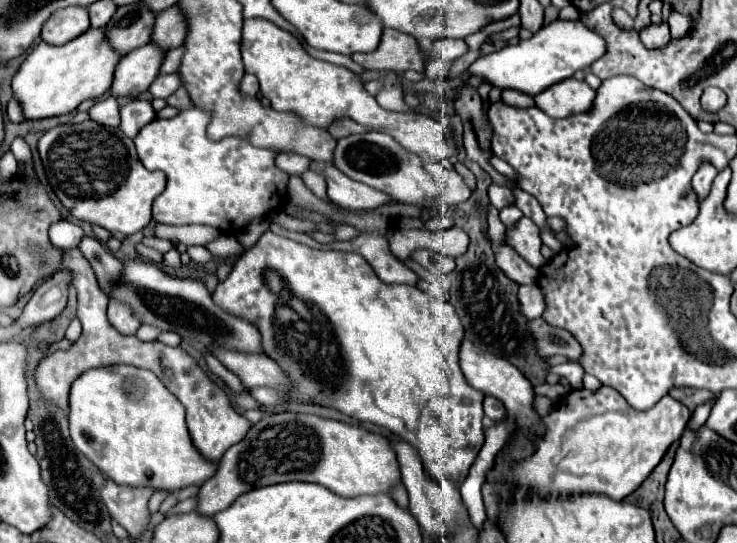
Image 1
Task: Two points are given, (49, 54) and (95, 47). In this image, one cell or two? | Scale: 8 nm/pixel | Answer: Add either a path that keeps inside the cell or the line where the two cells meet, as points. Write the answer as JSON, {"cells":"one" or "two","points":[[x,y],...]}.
{"cells":"one","points":[[57,58]]}

